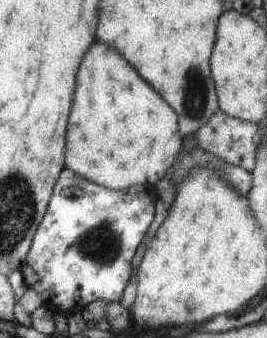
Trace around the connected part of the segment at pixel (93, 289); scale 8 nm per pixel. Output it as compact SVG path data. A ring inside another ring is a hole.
M64 169L63 172L61 172L57 183L53 188L45 217L41 220L41 224L39 224L35 236L33 236L29 254L27 254L25 262L21 264L19 268L23 273L26 286L28 288L33 288L33 290L43 298L44 306L47 306L47 308L53 310L53 312L63 311L69 314L71 312L81 311L87 304L91 304L91 302L94 301L120 302L127 287L127 283L131 278L133 257L135 256L139 244L141 244L141 240L143 240L144 236L147 234L149 227L155 218L157 200L155 200L153 196L156 196L156 193L149 192L150 187L148 186L147 192L141 190L141 188L145 188L145 186L139 187L139 190L137 190L137 186L131 186L131 188L127 188L127 190L109 190L109 188L105 188L105 186L99 186L99 184L95 184L95 182L89 182L89 180L85 180L85 178L75 175L71 170Z

